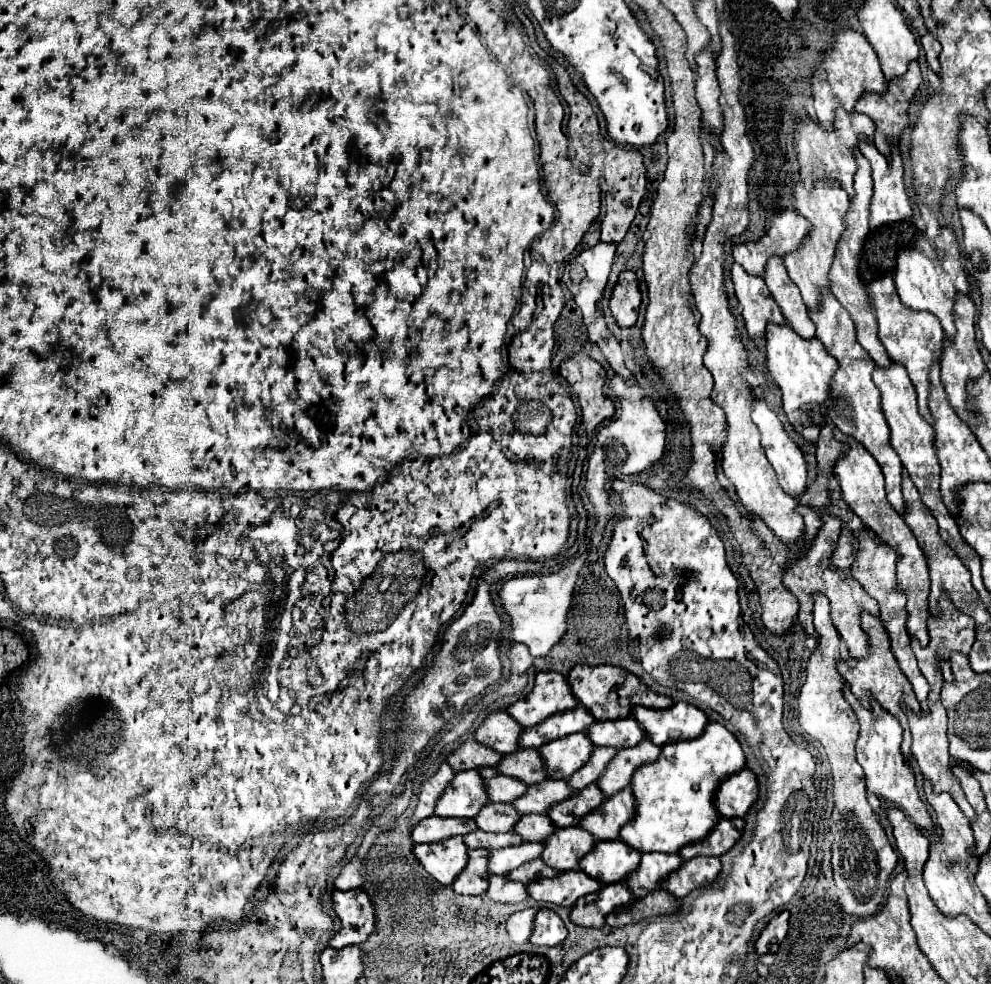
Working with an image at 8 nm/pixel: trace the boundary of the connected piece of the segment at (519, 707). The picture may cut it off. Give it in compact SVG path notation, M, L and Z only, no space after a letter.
M538 673L534 679L534 689L520 701L506 707L522 727L534 727L554 713L574 709L578 701L574 699L566 677L560 673Z

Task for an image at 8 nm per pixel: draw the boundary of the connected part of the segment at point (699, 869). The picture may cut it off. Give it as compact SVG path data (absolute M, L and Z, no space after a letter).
M694 857L690 861L684 861L680 869L670 873L670 877L662 879L660 889L680 899L686 897L692 889L712 883L718 873L720 873L718 857Z

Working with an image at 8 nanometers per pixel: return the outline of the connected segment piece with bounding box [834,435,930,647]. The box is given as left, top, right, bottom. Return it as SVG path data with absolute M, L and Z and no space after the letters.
M842 435L840 441L848 443L848 447L850 447L848 453L842 459L838 459L838 463L834 465L834 475L836 475L840 489L842 489L842 499L864 521L864 525L868 527L868 531L872 531L872 535L876 539L882 539L886 545L890 545L898 553L896 581L898 581L898 591L902 591L908 599L908 603L906 603L906 613L908 613L906 627L908 627L908 633L912 637L916 637L922 643L922 647L926 647L928 645L926 619L928 619L930 579L928 579L928 565L924 559L924 553L918 547L912 531L904 523L902 515L898 515L898 513L894 513L894 509L890 509L890 503L886 501L882 469L880 469L878 461L868 453L868 449L864 445L854 441L852 437Z

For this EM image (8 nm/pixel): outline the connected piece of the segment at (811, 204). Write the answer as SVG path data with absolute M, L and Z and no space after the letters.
M800 173L796 177L796 193L794 193L794 197L796 197L796 211L810 221L810 233L806 235L806 241L800 245L798 251L788 253L784 257L784 265L786 265L786 271L788 271L790 279L800 289L806 307L814 309L818 305L818 299L820 299L820 289L830 287L828 271L830 271L830 265L832 265L832 259L834 259L836 243L838 243L838 239L840 239L842 231L844 231L842 221L844 221L844 215L848 211L850 199L848 199L846 191L830 177L820 177L814 183L812 189L806 189Z

